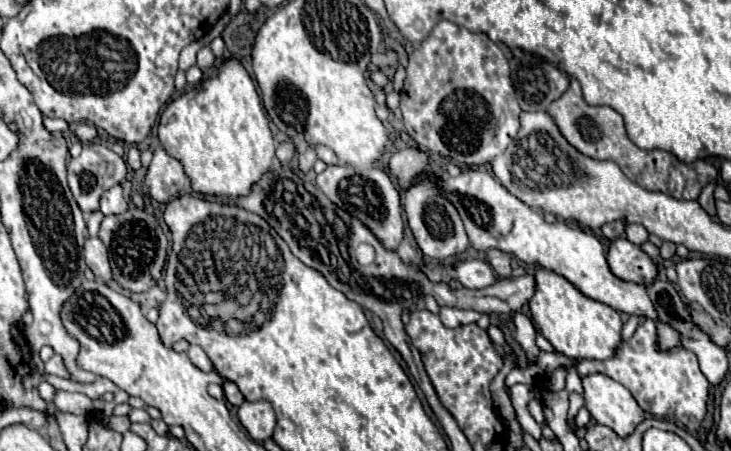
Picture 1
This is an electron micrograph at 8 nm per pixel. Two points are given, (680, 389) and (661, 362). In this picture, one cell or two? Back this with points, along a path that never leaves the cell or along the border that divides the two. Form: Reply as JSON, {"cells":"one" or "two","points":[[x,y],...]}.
{"cells":"one","points":[[684,387]]}

